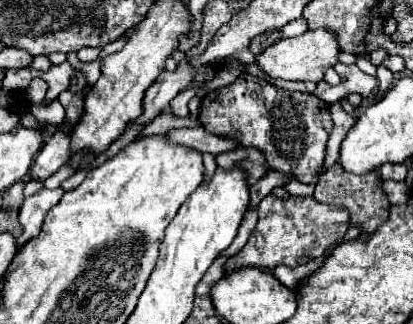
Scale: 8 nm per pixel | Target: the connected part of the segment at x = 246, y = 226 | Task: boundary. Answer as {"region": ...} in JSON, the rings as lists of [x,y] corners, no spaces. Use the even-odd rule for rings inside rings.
{"region":[[[253,209],[253,211],[247,211],[247,215],[245,215],[245,219],[243,219],[239,231],[237,231],[237,237],[233,239],[231,247],[227,247],[221,255],[227,255],[227,257],[235,255],[235,253],[247,243],[249,235],[251,235],[251,231],[253,231],[253,227],[255,227],[255,223],[257,223],[257,213],[255,213],[255,209]]]}

